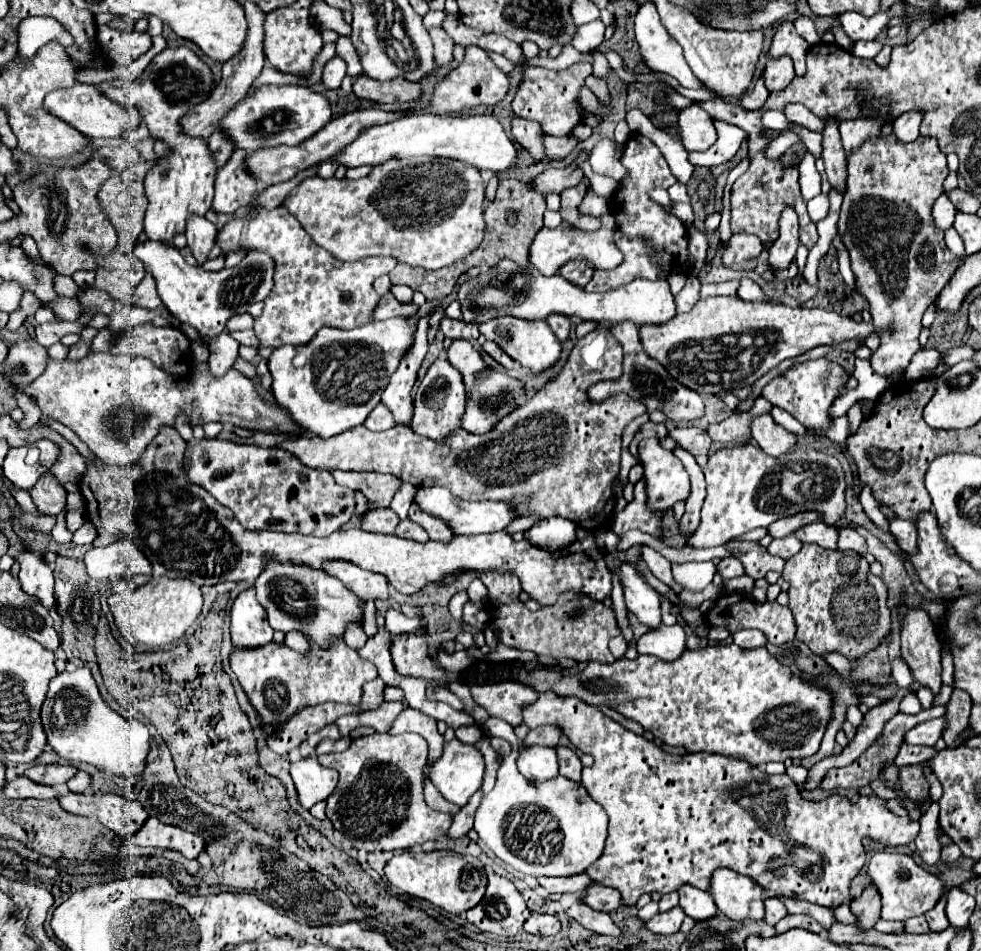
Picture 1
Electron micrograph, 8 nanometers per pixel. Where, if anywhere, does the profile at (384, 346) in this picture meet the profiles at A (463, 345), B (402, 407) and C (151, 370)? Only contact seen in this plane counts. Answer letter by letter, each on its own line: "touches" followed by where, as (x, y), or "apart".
A: apart
B: touches (402, 355)
C: touches (290, 417)

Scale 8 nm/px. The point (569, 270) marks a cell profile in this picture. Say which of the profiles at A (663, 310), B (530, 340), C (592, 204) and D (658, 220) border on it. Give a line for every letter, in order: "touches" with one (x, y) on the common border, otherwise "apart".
A: touches (569, 281)
B: apart
C: apart
D: touches (590, 278)

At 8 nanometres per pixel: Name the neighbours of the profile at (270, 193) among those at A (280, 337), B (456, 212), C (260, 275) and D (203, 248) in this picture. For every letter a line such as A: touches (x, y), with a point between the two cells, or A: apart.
A: touches (265, 206)
B: touches (297, 186)
C: apart
D: apart

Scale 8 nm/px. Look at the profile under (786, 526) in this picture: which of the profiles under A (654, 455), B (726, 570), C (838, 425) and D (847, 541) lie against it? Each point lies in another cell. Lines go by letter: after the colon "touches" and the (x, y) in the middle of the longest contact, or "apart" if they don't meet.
A: apart
B: apart
C: apart
D: apart

